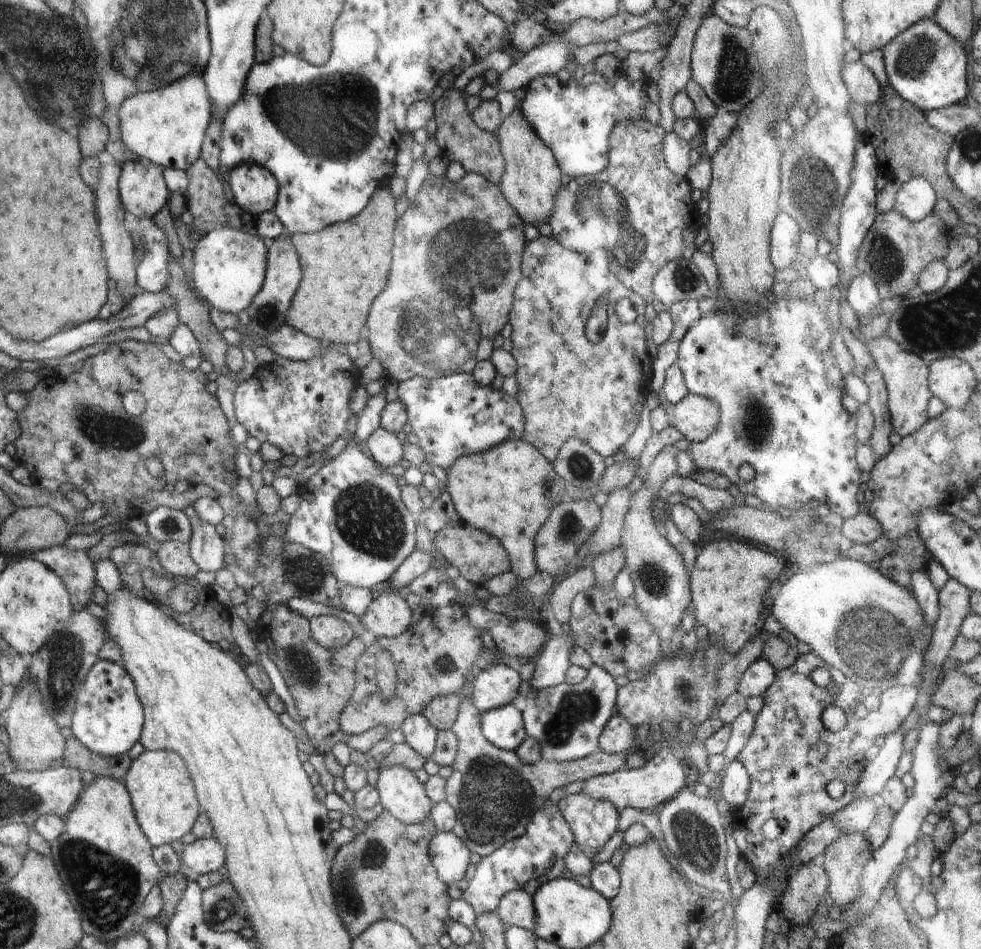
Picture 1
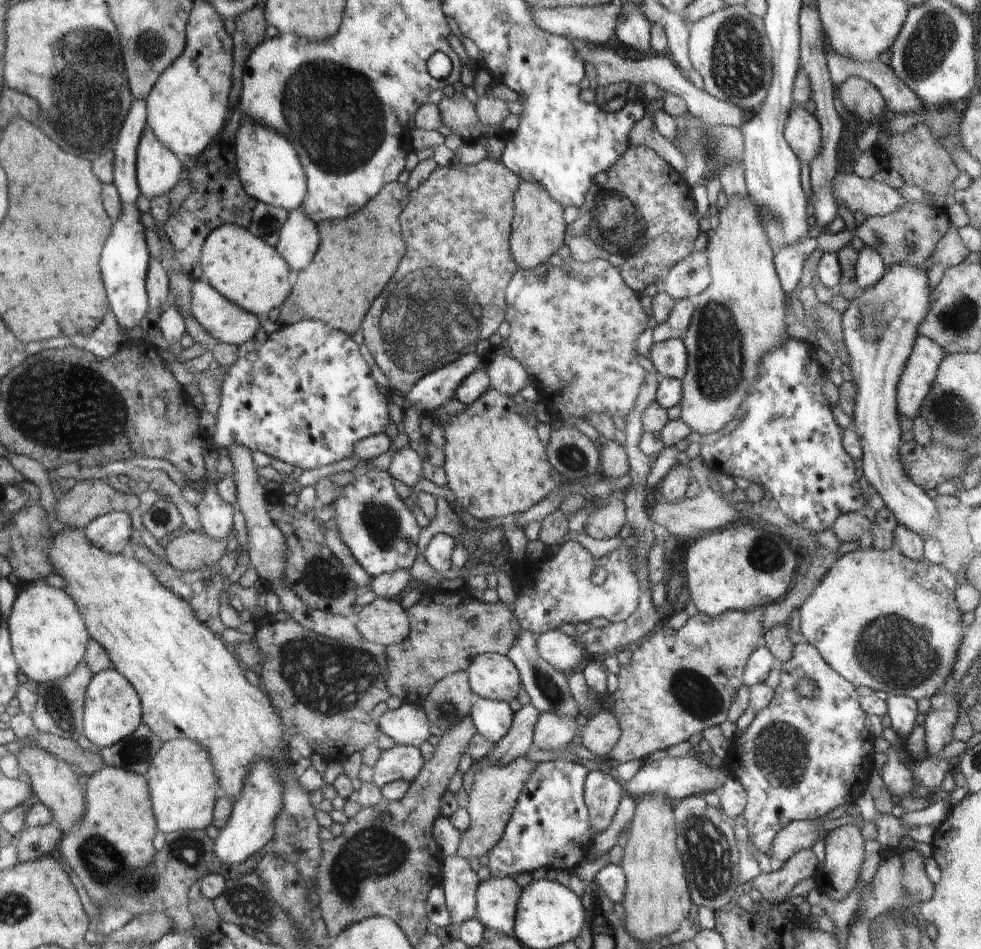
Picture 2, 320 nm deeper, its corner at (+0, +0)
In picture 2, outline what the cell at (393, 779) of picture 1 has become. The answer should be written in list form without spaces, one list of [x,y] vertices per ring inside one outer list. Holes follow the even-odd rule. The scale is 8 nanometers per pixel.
[[[395,745],[383,750],[372,769],[372,783],[381,788],[398,779],[411,782],[424,766],[418,747]]]

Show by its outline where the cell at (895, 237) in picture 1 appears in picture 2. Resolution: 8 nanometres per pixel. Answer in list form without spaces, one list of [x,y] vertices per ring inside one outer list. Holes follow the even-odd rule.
[[[906,201],[890,214],[866,217],[864,223],[855,228],[854,233],[864,246],[872,247],[880,253],[886,268],[901,262],[920,267],[932,256],[936,245],[947,231],[949,222],[947,214],[936,211],[926,203]]]

